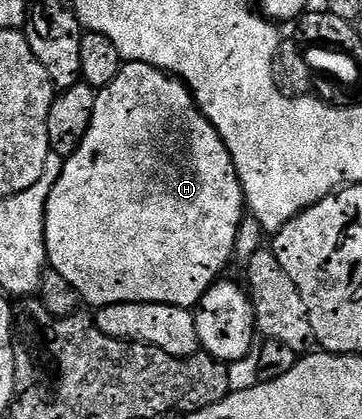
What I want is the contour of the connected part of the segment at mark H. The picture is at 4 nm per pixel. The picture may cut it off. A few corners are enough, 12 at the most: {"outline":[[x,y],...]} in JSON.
{"outline":[[122,64],[45,208],[93,307],[192,310],[235,163],[184,81]]}

